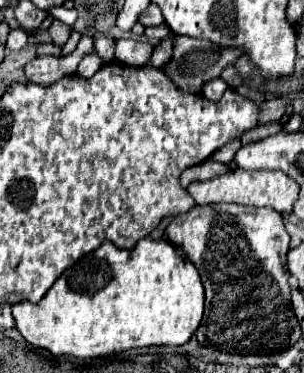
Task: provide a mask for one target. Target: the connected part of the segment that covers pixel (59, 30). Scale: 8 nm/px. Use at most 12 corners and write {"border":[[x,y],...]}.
{"border":[[52,21],[48,27],[54,45],[62,47],[72,29],[62,21]]}

